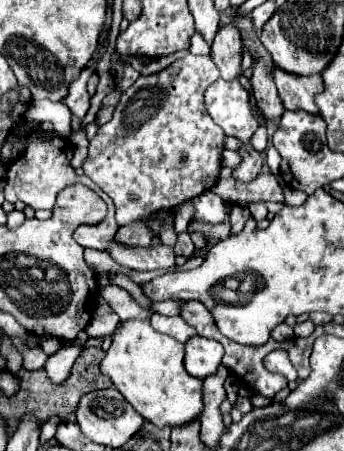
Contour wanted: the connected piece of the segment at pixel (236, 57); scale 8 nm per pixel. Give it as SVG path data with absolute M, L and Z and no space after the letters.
M232 23L222 25L214 43L212 43L210 57L216 63L216 67L220 69L220 75L224 81L232 81L232 79L240 77L242 51L244 51L244 47L242 47L242 39L240 39L238 29Z

